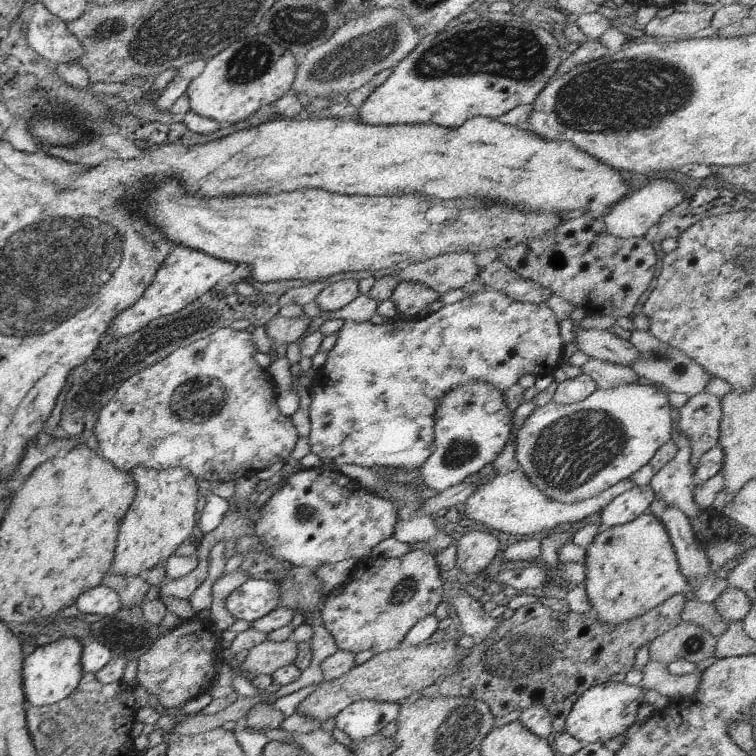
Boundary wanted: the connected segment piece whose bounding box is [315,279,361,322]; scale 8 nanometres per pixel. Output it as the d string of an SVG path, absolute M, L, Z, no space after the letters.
M355 279L338 280L326 285L315 298L321 310L318 322L323 322L329 313L336 312L360 296L358 282Z

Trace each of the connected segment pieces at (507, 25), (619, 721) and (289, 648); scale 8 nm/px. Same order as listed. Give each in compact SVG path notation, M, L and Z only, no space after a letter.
M482 18L470 21L469 23L459 23L457 26L452 24L444 32L436 36L427 36L421 39L419 45L407 54L392 70L392 74L386 78L384 84L380 84L368 96L368 100L359 108L357 119L364 124L374 125L402 125L402 124L436 124L444 128L456 128L474 117L488 117L497 119L500 115L516 108L516 106L531 104L536 100L536 96L542 92L542 89L548 84L548 80L556 74L558 66L563 63L564 51L559 47L557 38L549 30L537 26L536 22L526 22L524 20L512 19L511 21L496 22L486 21Z
M622 681L591 686L572 706L566 718L565 732L584 744L606 742L627 732L636 722L636 714L643 704L644 694L639 685L627 685Z
M292 639L282 642L266 640L249 650L240 669L249 678L272 676L279 668L293 663L297 652L298 646Z

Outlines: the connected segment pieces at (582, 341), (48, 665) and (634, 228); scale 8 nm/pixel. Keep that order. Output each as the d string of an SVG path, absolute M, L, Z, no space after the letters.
M582 330L576 332L574 337L578 350L592 356L620 364L620 366L628 366L638 360L638 350L634 348L634 344L628 339L622 339L603 330Z
M65 637L36 648L24 659L22 684L24 684L27 705L51 705L63 701L79 688L80 681L85 676L82 672L82 664L80 664L80 656L82 656L85 643L76 640L76 638Z
M666 178L650 180L650 184L638 190L631 190L624 198L620 198L604 217L606 232L612 234L614 238L640 238L653 226L658 226L663 216L666 216L680 200L682 192L678 190L679 184L674 184L672 180L666 182Z

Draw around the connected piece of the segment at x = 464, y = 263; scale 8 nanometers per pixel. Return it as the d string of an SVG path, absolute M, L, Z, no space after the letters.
M452 253L409 264L396 275L402 282L418 282L441 295L476 281L480 268L476 254Z

